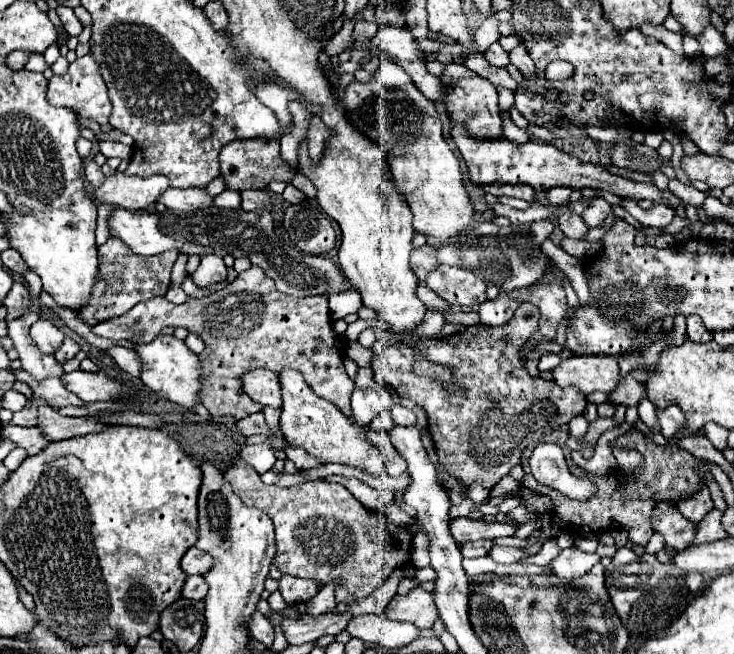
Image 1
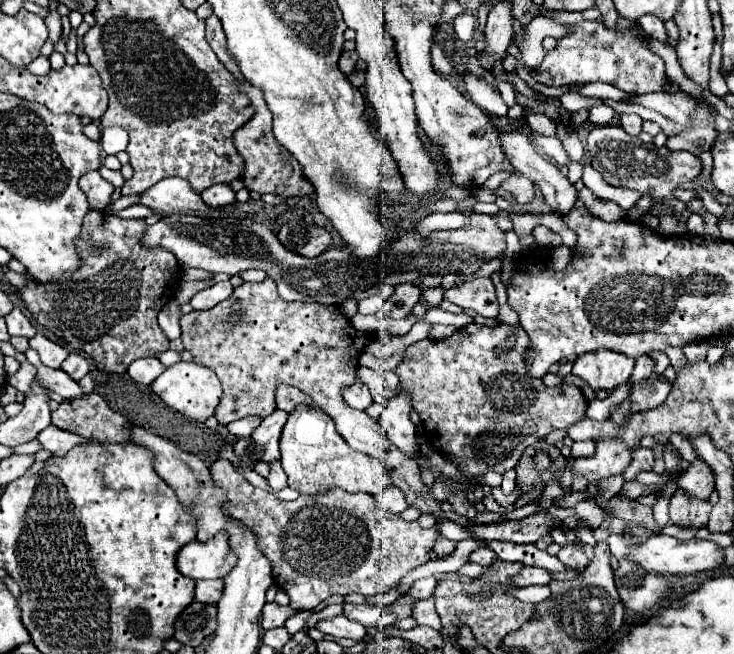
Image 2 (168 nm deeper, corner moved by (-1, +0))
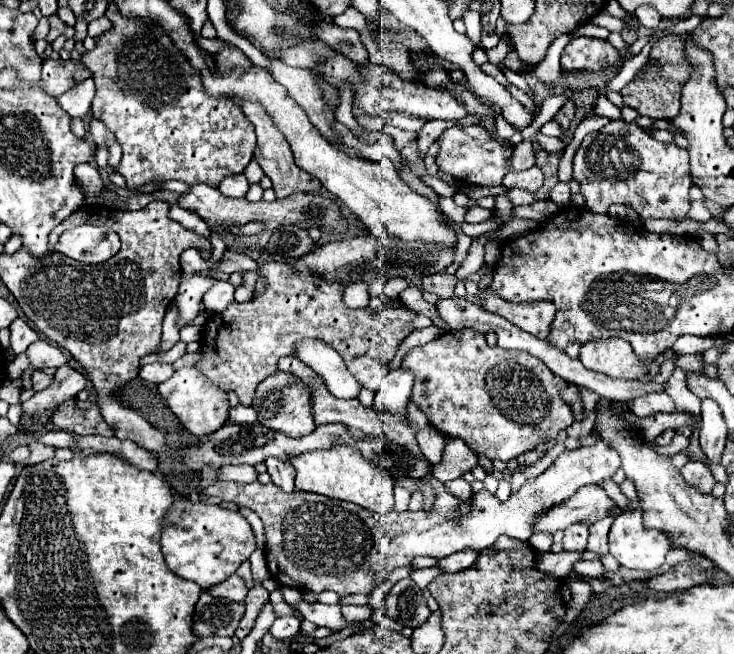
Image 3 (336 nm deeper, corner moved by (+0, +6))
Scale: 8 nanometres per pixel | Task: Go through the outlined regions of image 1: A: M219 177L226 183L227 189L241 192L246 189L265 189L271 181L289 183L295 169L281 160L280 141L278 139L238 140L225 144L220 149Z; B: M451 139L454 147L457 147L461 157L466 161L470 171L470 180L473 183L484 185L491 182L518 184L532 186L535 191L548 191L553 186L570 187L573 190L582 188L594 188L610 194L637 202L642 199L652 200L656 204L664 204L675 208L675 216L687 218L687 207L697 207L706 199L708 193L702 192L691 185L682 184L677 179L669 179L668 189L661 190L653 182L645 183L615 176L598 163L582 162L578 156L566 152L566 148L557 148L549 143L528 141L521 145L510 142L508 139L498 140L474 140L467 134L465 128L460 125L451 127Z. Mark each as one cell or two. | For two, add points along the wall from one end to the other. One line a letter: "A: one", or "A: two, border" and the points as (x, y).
A: one
B: two, border (667, 189), (681, 201), (681, 204), (675, 209)

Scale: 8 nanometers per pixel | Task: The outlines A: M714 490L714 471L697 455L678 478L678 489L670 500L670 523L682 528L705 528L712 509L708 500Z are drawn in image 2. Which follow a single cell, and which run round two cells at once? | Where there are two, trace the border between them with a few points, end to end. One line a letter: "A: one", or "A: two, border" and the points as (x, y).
A: two, border (678, 489), (681, 488), (689, 496), (707, 501)

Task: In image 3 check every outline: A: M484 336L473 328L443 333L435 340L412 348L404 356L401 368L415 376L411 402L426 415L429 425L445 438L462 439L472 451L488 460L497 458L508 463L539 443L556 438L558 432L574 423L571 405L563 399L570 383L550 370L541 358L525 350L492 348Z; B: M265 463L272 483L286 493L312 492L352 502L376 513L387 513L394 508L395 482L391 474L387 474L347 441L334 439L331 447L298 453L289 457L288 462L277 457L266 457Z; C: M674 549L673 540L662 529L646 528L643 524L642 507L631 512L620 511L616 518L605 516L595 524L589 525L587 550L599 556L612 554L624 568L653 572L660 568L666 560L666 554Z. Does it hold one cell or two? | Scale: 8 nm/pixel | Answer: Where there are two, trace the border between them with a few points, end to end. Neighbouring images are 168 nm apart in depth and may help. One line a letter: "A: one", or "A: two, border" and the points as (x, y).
A: one
B: two, border (287, 462), (294, 468), (295, 490)
C: two, border (615, 518), (607, 535), (609, 551)

